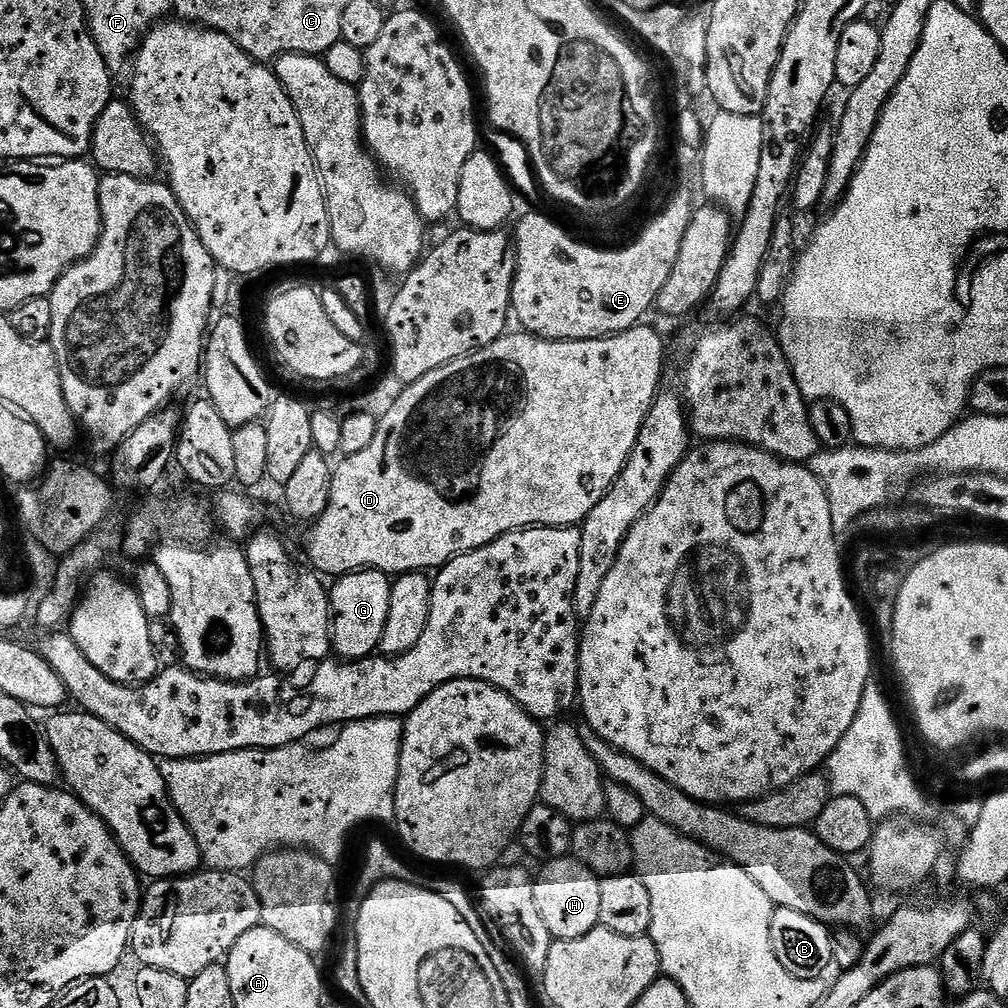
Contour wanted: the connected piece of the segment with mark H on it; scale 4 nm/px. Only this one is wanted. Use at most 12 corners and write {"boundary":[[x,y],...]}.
{"boundary":[[575,858],[535,873],[553,940],[601,927],[601,877]]}

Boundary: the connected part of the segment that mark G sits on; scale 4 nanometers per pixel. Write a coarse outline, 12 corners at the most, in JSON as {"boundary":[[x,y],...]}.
{"boundary":[[361,568],[328,593],[332,652],[361,660],[380,647],[389,573]]}

